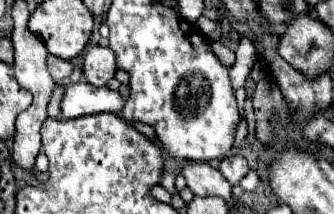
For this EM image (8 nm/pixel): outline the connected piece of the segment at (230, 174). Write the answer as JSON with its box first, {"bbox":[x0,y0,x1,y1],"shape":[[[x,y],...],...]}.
{"bbox":[219,155,249,185],"shape":[[[227,155],[221,159],[221,165],[219,165],[219,171],[223,173],[223,177],[231,183],[231,185],[237,185],[249,171],[249,165],[247,161],[241,157],[241,155]]]}

